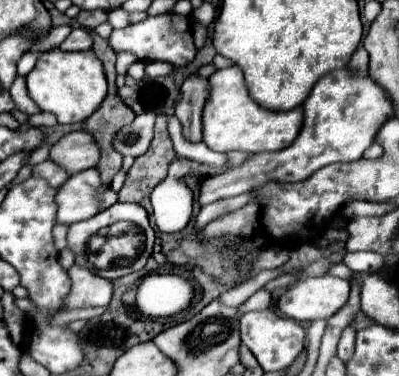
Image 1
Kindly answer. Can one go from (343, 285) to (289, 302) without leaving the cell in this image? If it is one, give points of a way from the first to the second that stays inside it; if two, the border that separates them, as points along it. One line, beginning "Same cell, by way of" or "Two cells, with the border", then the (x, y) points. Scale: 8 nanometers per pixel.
Same cell, by way of (314, 296)

